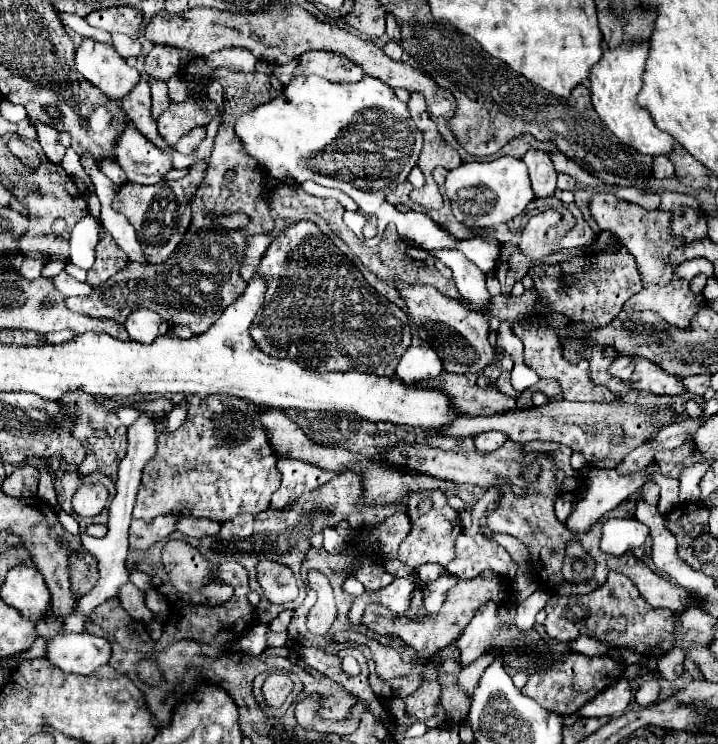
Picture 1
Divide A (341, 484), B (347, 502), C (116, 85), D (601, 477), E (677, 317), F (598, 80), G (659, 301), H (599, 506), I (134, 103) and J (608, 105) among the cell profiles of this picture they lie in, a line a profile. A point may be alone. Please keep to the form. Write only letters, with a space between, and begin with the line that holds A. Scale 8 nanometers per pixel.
A B
C
D H
E G
F J
I

